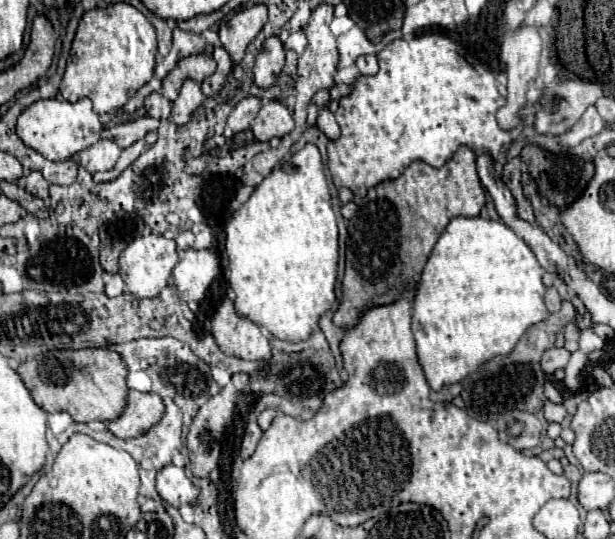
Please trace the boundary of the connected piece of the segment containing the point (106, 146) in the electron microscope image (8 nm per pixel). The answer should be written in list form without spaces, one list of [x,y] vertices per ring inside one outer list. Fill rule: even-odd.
[[[100,139],[98,143],[82,149],[80,155],[80,165],[84,165],[88,169],[88,173],[96,173],[96,171],[108,171],[114,167],[114,163],[118,161],[122,149],[110,141],[110,139]]]

